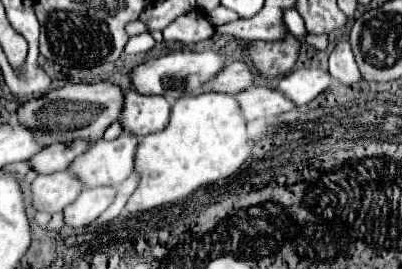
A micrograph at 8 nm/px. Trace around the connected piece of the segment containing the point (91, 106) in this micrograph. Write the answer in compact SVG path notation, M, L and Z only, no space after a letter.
M110 82L96 84L68 84L64 88L46 92L40 98L32 98L18 108L18 120L28 128L34 128L34 134L42 144L50 146L54 142L70 142L76 138L88 138L96 142L102 138L104 130L118 120L124 110L124 90Z

